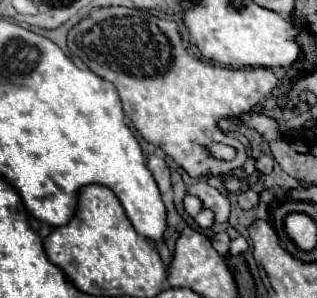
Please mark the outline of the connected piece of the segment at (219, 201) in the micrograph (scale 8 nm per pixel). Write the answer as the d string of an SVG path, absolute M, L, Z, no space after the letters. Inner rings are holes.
M198 182L194 186L190 186L188 190L190 194L196 194L202 202L204 208L212 208L216 214L216 222L226 222L230 216L230 198L228 192L220 192L212 186L208 186L206 182Z

